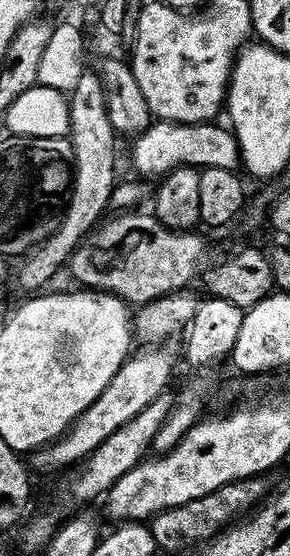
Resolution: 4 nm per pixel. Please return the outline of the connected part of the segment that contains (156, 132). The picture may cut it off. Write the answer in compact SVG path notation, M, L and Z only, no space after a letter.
M155 121L143 134L137 135L133 139L134 147L130 150L130 162L134 165L134 170L143 179L154 178L161 179L162 175L170 170L176 169L177 166L193 166L195 168L224 168L225 170L234 170L240 162L240 151L238 149L238 139L225 125L214 126L213 121L208 122L163 122Z

